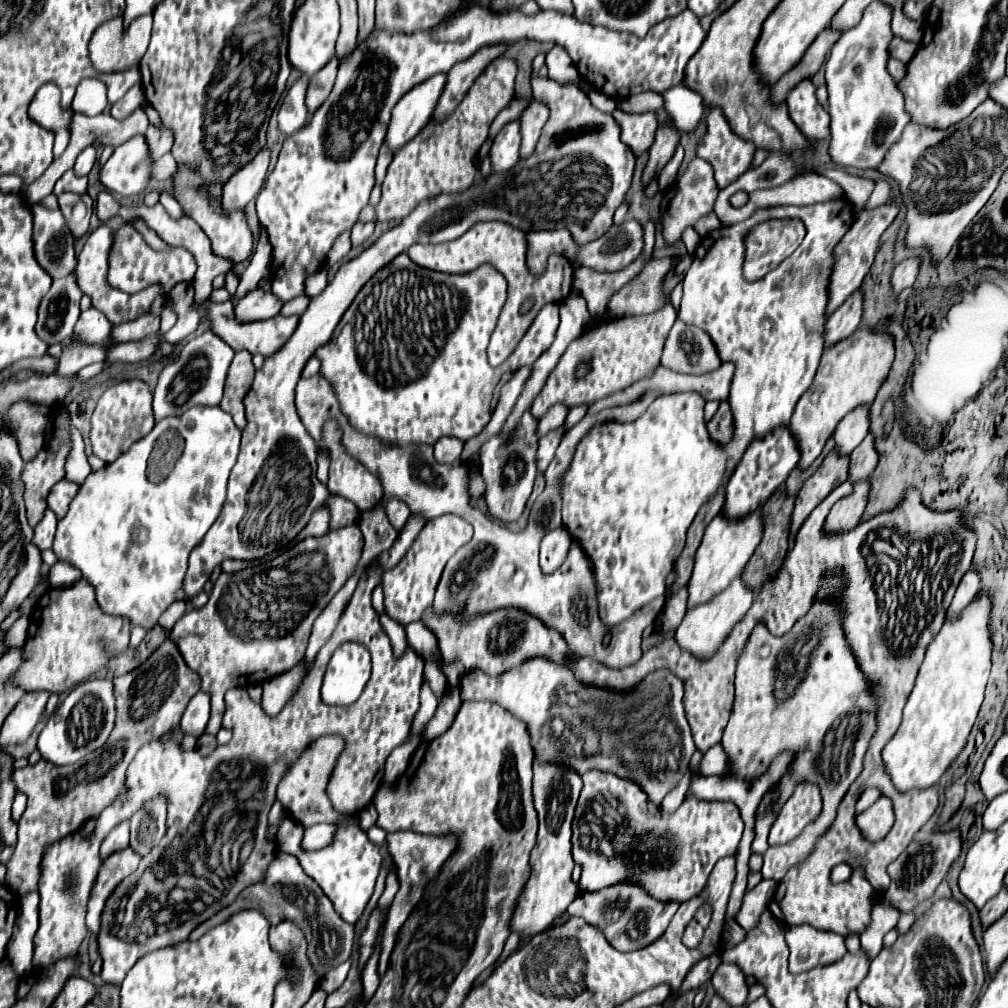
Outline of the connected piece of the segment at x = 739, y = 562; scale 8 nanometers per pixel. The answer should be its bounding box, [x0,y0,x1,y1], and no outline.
[687,512,763,610]

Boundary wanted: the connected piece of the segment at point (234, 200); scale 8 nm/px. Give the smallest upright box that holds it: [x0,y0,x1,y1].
[221,148,269,212]

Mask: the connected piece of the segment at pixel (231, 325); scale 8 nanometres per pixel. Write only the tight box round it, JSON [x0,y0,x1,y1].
[201,298,299,358]

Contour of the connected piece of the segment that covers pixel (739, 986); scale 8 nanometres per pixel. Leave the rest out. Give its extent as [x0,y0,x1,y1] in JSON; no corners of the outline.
[713,964,747,1006]

